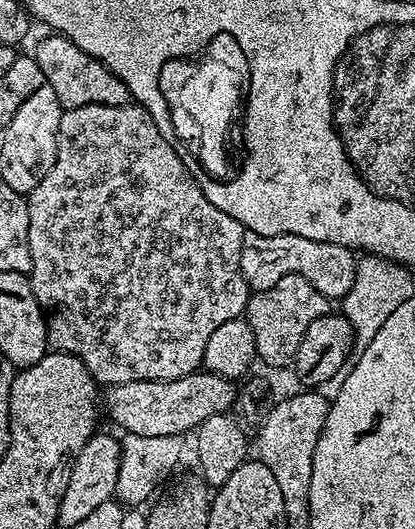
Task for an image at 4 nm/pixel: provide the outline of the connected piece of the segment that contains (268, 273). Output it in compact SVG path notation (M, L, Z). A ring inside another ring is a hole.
M244 232L241 243L241 271L251 291L268 289L285 275L301 275L321 295L328 299L342 299L353 287L357 257L354 252L337 243L317 243L313 239L301 239L301 235L273 235L262 237Z

